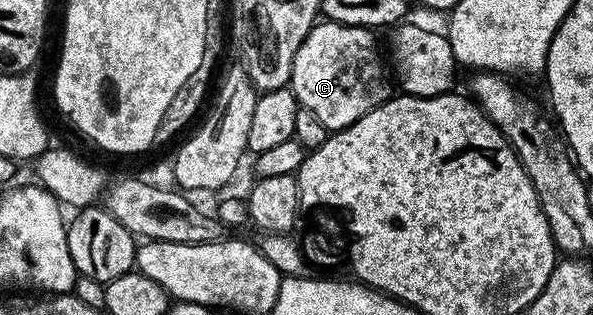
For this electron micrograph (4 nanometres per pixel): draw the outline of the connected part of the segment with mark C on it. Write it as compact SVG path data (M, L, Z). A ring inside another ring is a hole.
M322 20L311 28L296 52L288 89L294 93L299 107L326 126L327 131L343 130L356 124L360 116L384 105L392 97L392 90L386 87L386 70L382 67L382 58L378 55L378 42L374 39L374 34L373 29L364 26L345 26Z

